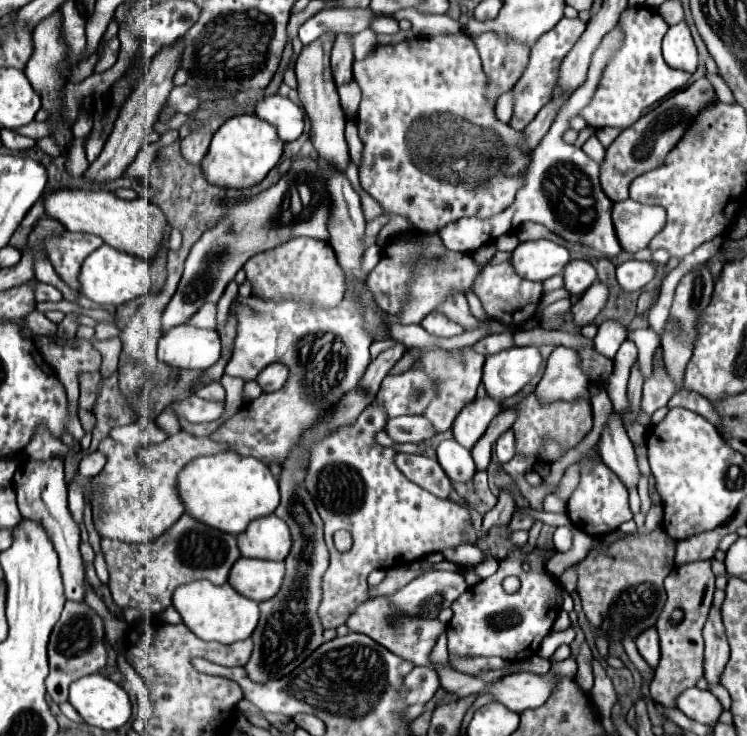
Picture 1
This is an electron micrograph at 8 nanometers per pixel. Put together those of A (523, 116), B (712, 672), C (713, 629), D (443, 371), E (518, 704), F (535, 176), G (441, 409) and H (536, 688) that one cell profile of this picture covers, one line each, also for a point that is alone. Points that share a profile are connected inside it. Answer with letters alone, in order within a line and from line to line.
A
B C
D G
E H
F

